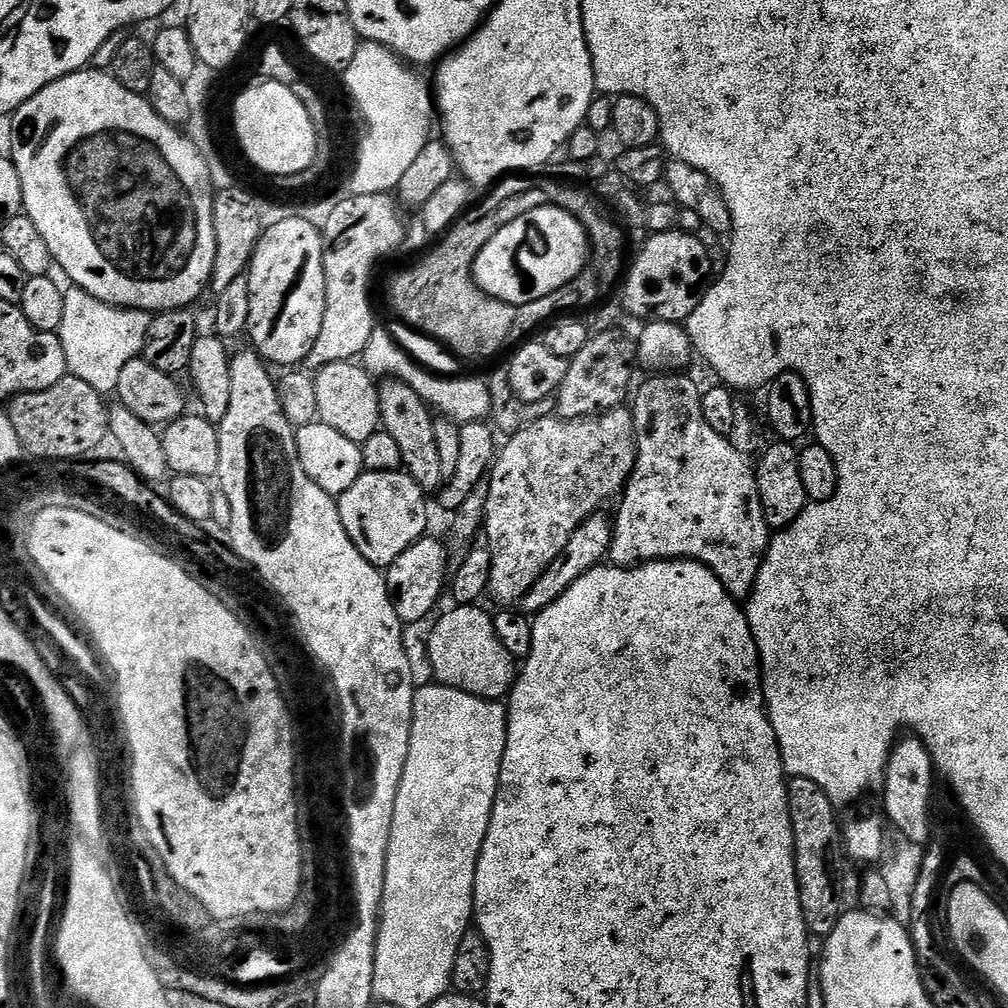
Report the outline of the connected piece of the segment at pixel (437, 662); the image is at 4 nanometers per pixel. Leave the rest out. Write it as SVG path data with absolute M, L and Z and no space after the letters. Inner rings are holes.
M476 604L452 606L444 617L437 619L430 634L428 653L432 675L445 688L457 688L471 696L495 701L509 695L518 675L518 664L499 641L492 619Z

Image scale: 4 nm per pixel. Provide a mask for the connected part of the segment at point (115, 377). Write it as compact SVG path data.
M72 286L64 293L66 311L58 335L62 350L66 354L69 373L89 386L94 386L101 394L115 393L120 379L120 370L131 359L143 353L145 336L149 332L151 315L130 308L116 308L113 304L102 302L86 290Z

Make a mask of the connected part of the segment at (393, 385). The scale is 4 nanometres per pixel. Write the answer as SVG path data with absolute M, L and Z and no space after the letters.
M385 379L379 385L379 389L382 428L383 431L394 434L398 447L402 449L403 471L407 472L410 478L414 478L414 482L418 482L424 493L435 493L445 481L441 475L441 459L438 458L438 447L432 433L434 416L429 405L425 404L421 396L402 380Z

